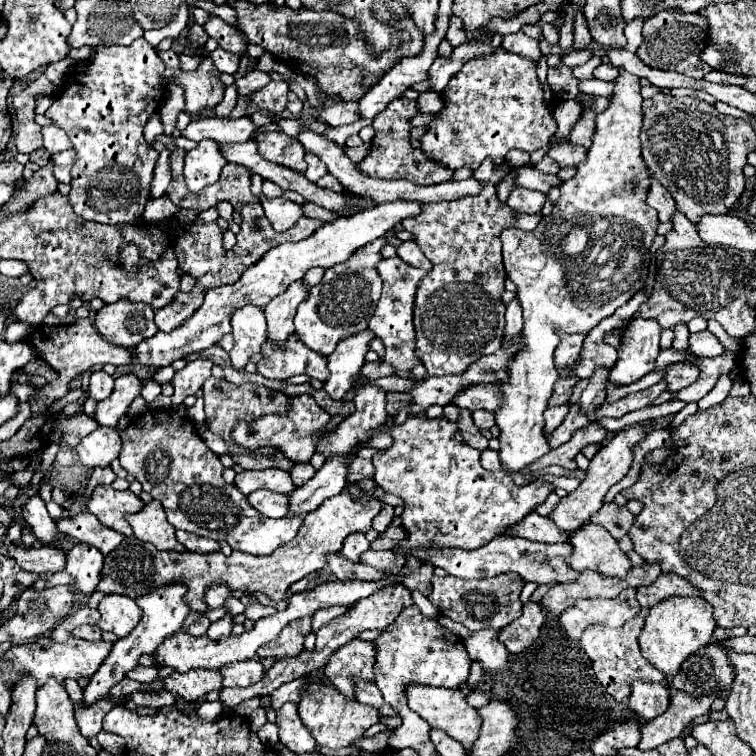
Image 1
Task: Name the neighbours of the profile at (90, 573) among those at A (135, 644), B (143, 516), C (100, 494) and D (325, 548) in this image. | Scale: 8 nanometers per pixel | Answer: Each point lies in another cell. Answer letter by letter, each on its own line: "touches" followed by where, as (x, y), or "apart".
A: apart
B: apart
C: apart
D: touches (101, 572)

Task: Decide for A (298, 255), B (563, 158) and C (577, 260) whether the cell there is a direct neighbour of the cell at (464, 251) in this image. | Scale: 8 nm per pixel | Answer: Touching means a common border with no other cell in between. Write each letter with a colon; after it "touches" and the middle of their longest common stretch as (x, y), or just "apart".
A: touches (413, 215)
B: apart
C: touches (501, 241)

